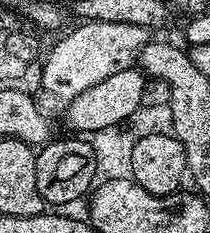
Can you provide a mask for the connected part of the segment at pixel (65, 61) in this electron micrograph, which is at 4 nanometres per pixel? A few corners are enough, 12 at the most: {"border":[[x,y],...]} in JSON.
{"border":[[84,21],[44,57],[42,91],[71,101],[130,69],[143,26]]}

